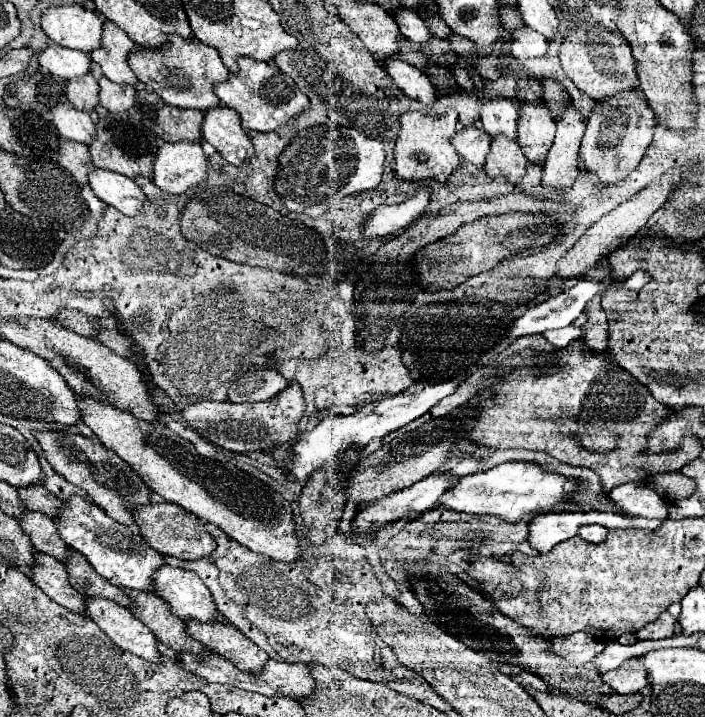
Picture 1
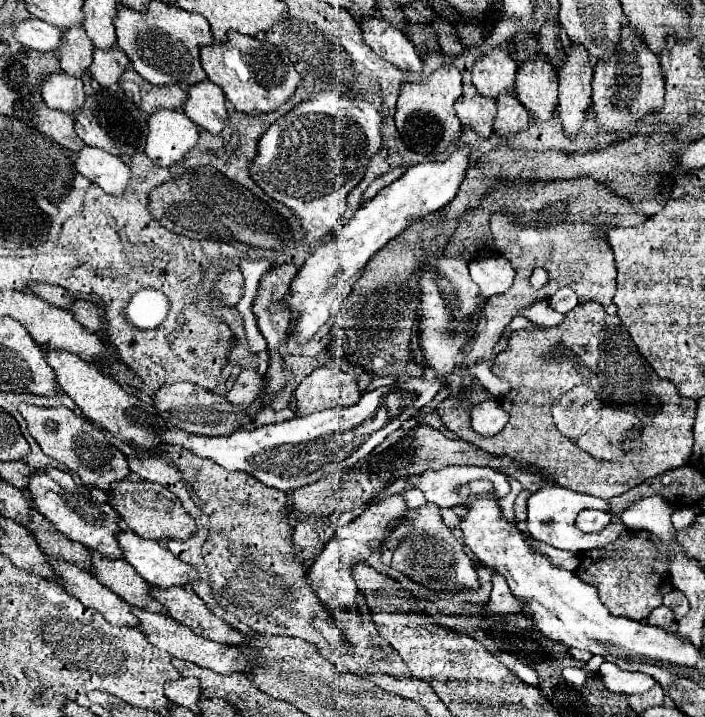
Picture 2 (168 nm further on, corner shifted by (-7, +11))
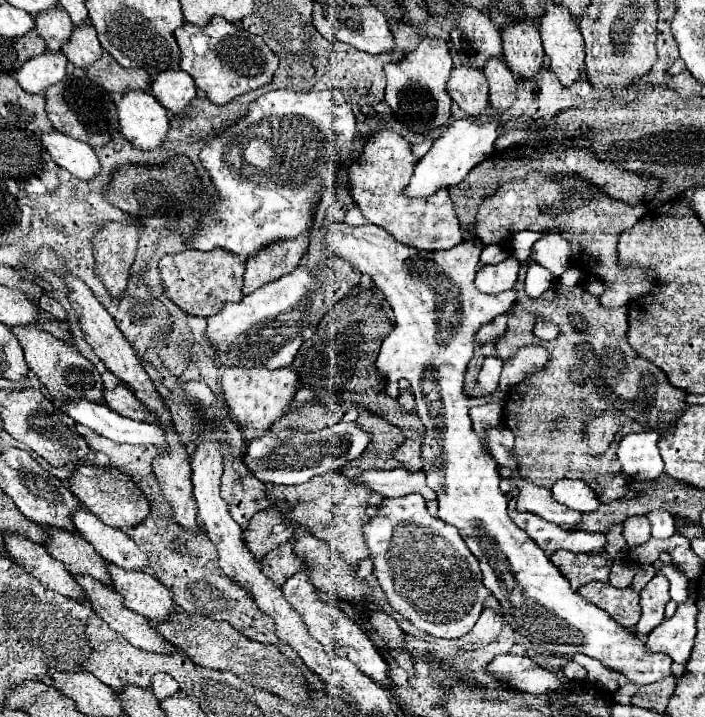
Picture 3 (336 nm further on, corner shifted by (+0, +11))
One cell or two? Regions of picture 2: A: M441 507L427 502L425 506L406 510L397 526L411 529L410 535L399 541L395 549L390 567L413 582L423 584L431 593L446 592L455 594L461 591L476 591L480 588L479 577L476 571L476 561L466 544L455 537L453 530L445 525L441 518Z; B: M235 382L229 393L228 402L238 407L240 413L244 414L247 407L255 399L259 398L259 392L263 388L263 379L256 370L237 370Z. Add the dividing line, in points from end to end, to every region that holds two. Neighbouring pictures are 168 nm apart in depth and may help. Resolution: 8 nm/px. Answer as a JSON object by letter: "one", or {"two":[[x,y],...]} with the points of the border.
{"A":"one","B":"one"}

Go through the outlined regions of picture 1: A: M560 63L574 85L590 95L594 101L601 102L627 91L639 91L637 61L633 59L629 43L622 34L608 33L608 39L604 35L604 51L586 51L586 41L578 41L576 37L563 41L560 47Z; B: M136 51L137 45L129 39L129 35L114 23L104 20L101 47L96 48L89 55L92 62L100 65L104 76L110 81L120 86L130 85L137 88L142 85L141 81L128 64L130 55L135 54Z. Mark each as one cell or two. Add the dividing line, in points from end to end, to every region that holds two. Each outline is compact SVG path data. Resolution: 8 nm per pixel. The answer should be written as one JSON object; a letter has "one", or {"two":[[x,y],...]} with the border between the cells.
{"A":"one","B":"one"}

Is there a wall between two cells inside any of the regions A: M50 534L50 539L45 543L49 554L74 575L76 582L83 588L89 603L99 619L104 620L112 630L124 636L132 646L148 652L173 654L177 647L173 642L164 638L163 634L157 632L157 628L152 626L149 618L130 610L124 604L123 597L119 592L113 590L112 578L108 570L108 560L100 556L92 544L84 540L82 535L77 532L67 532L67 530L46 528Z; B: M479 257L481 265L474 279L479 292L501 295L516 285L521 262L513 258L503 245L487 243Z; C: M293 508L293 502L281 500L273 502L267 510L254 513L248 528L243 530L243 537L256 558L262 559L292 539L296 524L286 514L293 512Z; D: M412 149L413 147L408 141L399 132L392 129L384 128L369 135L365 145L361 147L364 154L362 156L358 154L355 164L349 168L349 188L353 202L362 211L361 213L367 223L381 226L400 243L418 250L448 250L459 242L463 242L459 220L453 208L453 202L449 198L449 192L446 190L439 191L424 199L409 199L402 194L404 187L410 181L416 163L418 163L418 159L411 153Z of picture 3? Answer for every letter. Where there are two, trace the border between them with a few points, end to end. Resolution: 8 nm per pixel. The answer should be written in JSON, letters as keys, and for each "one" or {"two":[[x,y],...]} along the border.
{"A":{"two":[[74,575],[91,575],[112,589]]},"B":{"two":[[511,256],[494,264],[481,265]]},"C":"one","D":"one"}

